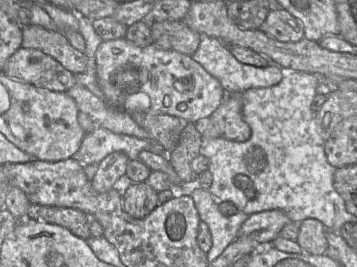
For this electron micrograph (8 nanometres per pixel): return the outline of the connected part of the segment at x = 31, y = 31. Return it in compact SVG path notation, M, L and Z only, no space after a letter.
M33 24L22 26L21 31L22 48L42 51L73 74L83 73L86 70L87 57L71 46L63 32Z

